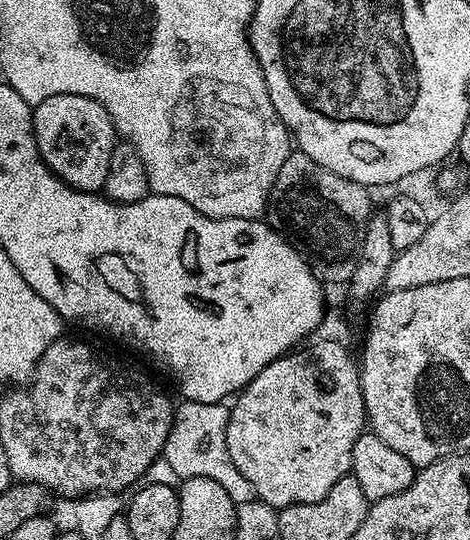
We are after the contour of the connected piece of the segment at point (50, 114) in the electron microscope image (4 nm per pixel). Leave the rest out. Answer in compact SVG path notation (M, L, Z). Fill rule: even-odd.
M60 94L47 96L42 102L32 107L33 135L37 141L43 160L51 168L56 178L62 178L73 190L97 192L104 187L107 180L107 168L111 168L111 152L119 141L119 135L113 128L111 116L107 116L107 108L87 96Z

